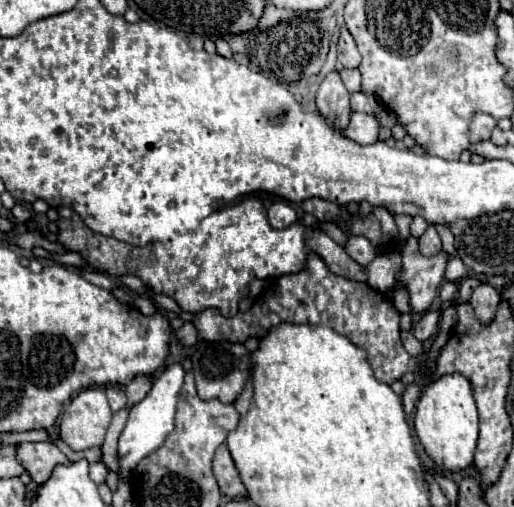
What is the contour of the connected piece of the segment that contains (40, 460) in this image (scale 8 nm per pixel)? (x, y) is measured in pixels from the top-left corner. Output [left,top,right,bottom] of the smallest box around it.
[16,441,70,483]

